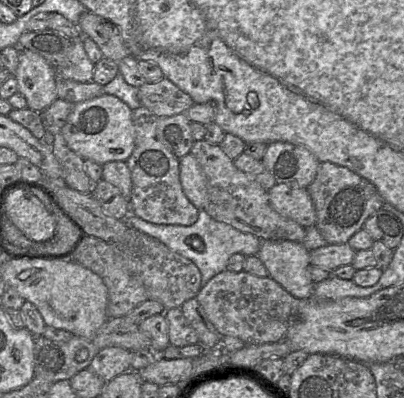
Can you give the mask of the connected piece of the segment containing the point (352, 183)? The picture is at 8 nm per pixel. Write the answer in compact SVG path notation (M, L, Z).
M320 162L314 181L307 188L316 211L316 224L327 244L344 244L376 211L382 209L384 199L376 187L349 170L331 162Z

